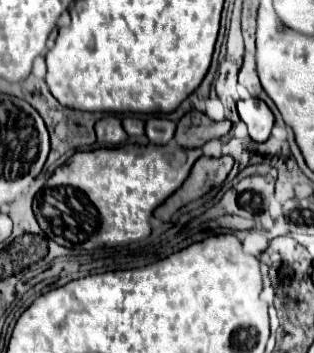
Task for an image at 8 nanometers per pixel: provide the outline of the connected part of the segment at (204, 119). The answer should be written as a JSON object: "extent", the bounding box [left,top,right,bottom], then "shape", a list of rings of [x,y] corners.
{"extent":[175,111,231,149],"shape":[[[189,111],[183,115],[183,119],[177,125],[175,141],[181,147],[195,149],[195,147],[203,147],[211,139],[219,139],[227,135],[229,129],[231,129],[231,121],[215,123],[201,111]]]}

